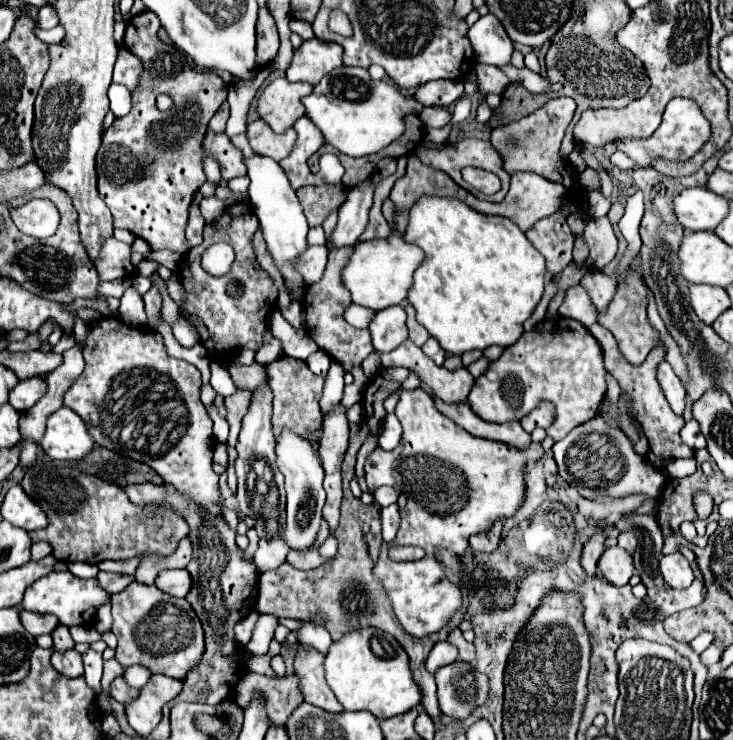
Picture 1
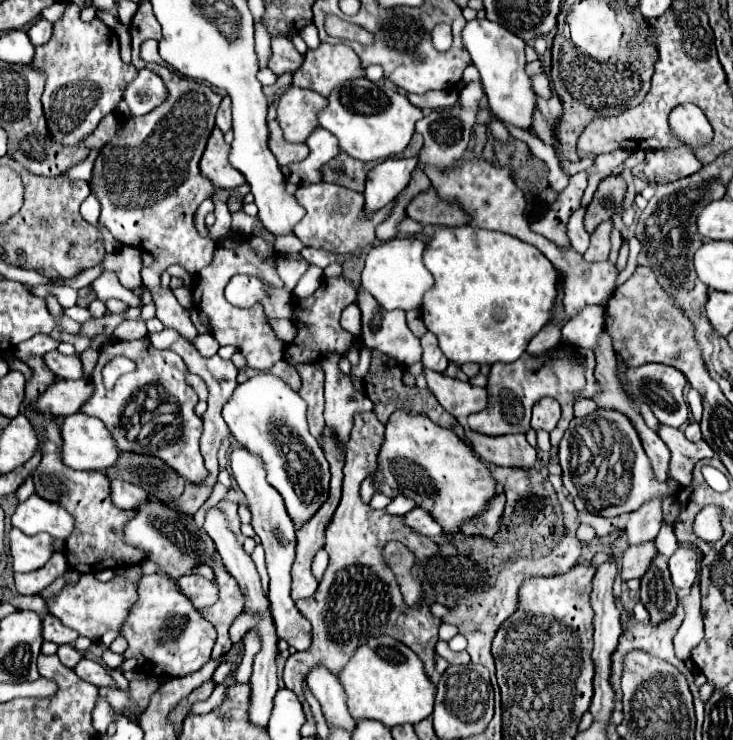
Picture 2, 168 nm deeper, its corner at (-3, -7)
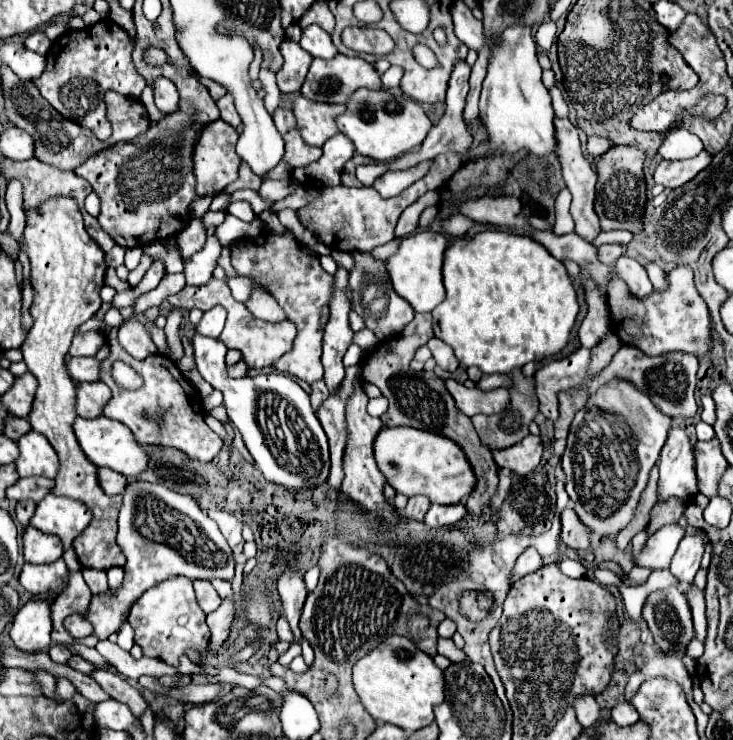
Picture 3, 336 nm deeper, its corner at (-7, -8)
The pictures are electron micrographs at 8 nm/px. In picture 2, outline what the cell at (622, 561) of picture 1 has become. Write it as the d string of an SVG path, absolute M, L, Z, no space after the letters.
M654 541L630 545L622 555L622 569L620 569L622 579L628 581L634 577L642 577L648 571L648 567L656 555L658 555L658 549L656 549Z

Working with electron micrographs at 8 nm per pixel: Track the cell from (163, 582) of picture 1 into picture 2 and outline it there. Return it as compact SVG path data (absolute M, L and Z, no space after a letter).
M190 573L190 575L180 577L178 587L180 587L180 591L184 591L184 595L190 597L190 601L194 603L196 609L210 607L218 601L218 587L200 575Z

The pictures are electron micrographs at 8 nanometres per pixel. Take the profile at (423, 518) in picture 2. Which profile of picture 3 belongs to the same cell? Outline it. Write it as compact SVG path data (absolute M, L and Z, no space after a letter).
M432 504L430 510L424 516L424 524L428 524L430 528L442 528L442 526L454 526L456 522L462 520L462 516L466 514L464 504L454 504L454 506L440 506L440 504Z

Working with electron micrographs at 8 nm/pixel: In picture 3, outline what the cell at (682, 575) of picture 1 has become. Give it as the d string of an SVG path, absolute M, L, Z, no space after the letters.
M700 534L684 536L670 564L670 572L679 580L678 590L685 595L694 576L700 568L700 560L704 554L704 540Z

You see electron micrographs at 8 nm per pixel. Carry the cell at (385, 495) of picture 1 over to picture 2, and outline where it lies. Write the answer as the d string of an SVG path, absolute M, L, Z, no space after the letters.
M398 495L398 497L392 499L392 503L386 507L386 511L392 513L392 515L406 515L414 507L416 507L416 501L414 499L408 499L404 495Z

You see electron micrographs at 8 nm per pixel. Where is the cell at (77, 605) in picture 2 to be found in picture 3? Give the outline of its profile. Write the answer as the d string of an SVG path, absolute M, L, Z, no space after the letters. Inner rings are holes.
M132 480L124 490L124 502L118 516L118 546L126 554L124 582L118 590L92 596L84 618L92 622L94 636L106 640L112 632L120 632L128 618L130 606L154 584L166 578L186 576L190 580L202 578L234 578L234 558L228 542L218 530L216 522L202 516L202 510L192 496L182 496L160 484ZM166 514L172 514L166 518Z

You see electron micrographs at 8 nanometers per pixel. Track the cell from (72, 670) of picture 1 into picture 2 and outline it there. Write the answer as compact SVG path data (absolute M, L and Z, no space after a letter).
M82 659L76 667L74 667L76 675L80 675L80 679L88 681L88 683L94 683L96 687L116 687L114 679L106 673L106 669L96 663L96 661L90 661L90 659Z

